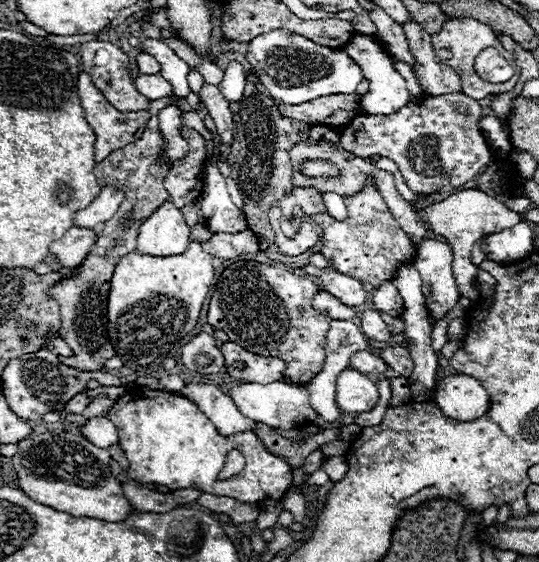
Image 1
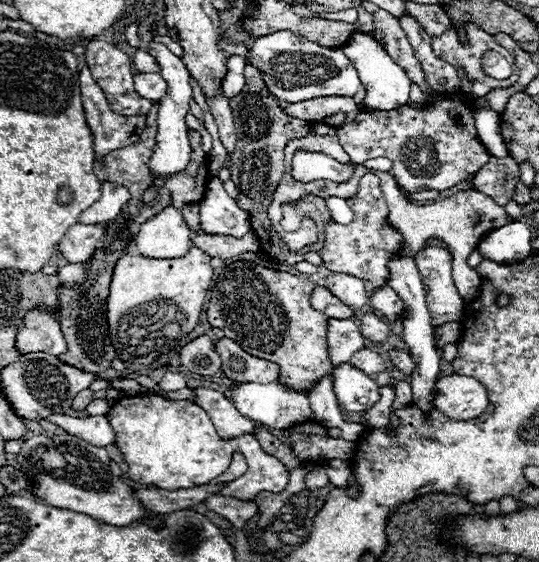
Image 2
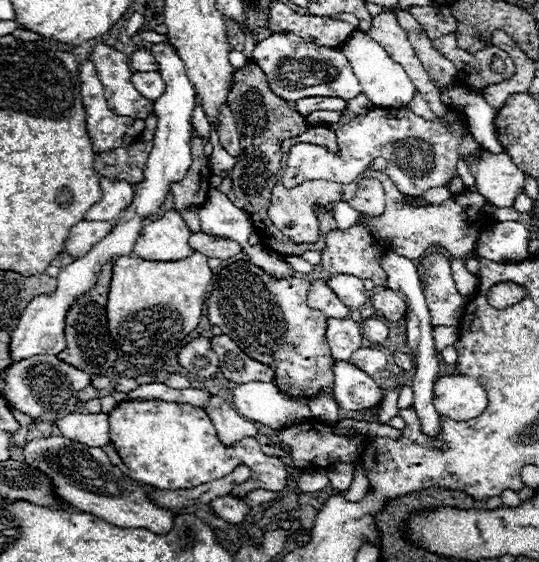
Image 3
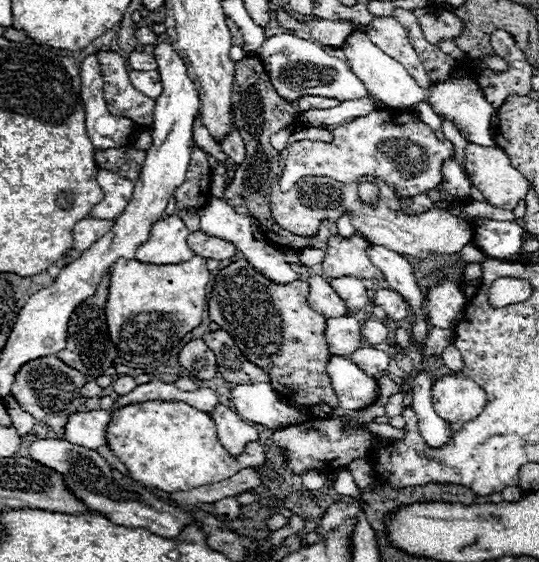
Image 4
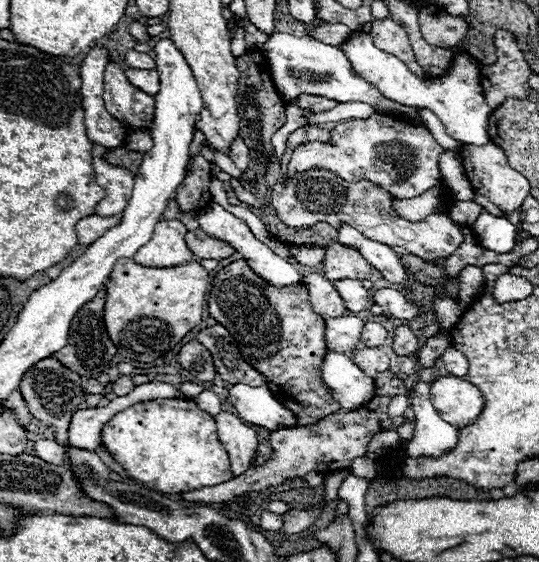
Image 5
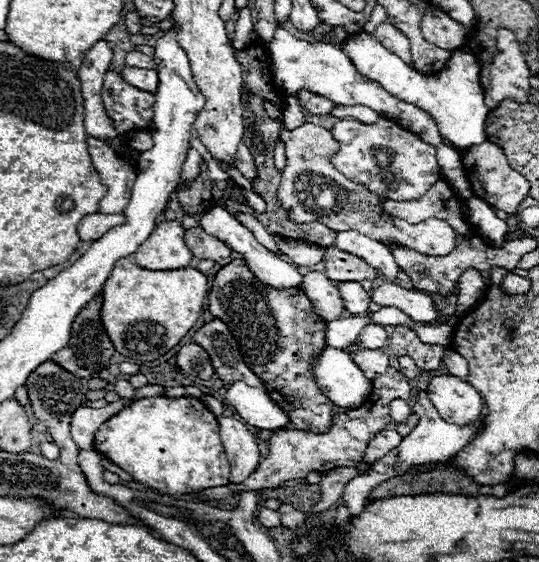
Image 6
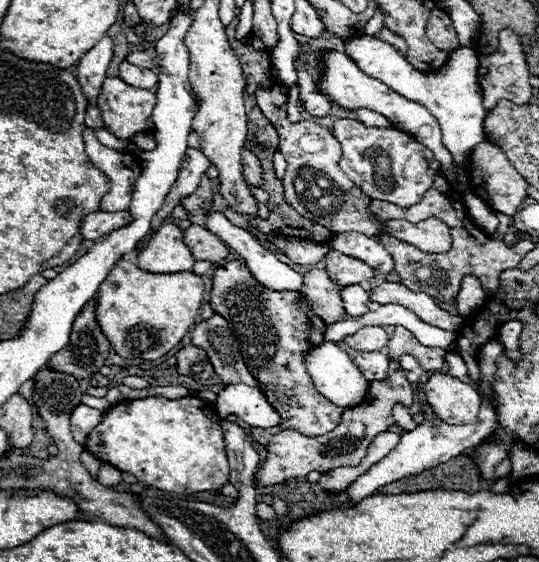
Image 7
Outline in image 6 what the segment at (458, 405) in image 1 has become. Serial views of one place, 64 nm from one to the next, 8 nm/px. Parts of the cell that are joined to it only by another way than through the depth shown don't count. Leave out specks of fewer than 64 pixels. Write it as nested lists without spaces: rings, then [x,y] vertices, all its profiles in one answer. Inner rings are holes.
[[[448,374],[434,376],[428,382],[426,394],[438,414],[450,424],[472,424],[484,408],[484,398],[472,384]]]

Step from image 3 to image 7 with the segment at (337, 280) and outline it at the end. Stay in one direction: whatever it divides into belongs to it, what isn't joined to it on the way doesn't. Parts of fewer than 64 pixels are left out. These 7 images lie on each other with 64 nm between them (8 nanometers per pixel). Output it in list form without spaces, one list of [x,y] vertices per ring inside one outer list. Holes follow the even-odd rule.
[[[358,284],[356,286],[346,286],[340,290],[340,296],[342,296],[342,302],[344,302],[344,310],[348,316],[356,318],[356,316],[362,316],[368,312],[368,304],[370,304],[370,296],[364,288],[360,288]]]

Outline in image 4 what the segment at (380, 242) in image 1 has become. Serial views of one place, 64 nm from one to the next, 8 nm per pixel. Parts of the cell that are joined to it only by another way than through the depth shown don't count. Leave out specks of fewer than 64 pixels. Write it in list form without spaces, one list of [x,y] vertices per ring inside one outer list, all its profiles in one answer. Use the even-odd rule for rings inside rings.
[[[362,182],[360,184],[360,198],[364,202],[376,202],[376,196],[378,196],[378,188],[370,182]],[[356,234],[354,238],[330,238],[326,256],[324,256],[324,276],[340,278],[340,276],[354,276],[354,278],[368,278],[374,282],[382,282],[384,276],[380,270],[370,264],[366,256],[366,238]]]

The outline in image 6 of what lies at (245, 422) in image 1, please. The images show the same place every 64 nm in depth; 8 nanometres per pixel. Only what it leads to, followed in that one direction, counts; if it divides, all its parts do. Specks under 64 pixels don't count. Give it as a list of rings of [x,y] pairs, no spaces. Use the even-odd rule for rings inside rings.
[[[218,416],[220,422],[220,438],[230,460],[230,482],[244,482],[254,468],[260,464],[260,454],[256,446],[256,436],[246,430],[246,426],[234,418]]]

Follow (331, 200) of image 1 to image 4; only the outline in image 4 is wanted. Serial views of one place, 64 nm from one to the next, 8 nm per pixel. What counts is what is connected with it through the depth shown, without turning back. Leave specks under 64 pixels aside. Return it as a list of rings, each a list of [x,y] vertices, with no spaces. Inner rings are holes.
[[[346,214],[346,216],[342,216],[340,220],[338,220],[338,236],[342,236],[342,238],[350,238],[350,236],[354,236],[356,234],[356,230],[354,230],[354,226],[350,224],[350,216]]]

